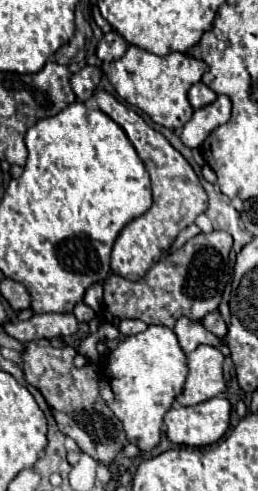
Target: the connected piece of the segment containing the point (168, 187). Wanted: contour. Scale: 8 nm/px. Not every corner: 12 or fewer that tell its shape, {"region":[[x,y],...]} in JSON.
{"region":[[105,90],[151,176],[153,206],[121,230],[111,270],[141,280],[207,210],[191,164]]}

